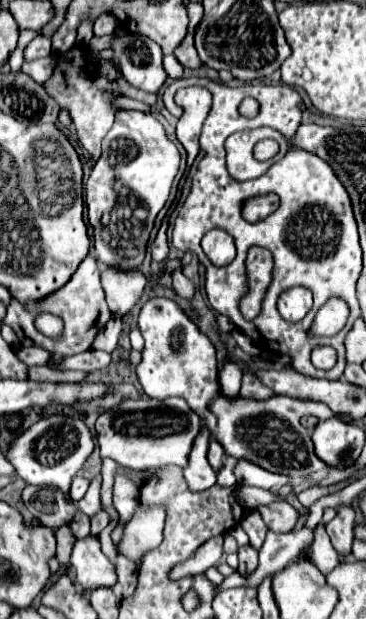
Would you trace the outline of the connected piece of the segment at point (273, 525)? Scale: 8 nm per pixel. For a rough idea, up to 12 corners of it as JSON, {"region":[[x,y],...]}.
{"region":[[283,498],[259,506],[267,528],[291,532],[299,512]]}

